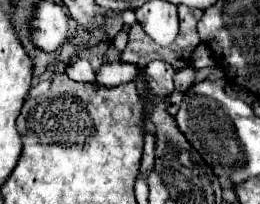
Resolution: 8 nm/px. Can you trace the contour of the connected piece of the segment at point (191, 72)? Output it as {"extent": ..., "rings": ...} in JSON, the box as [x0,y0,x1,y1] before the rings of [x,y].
{"extent":[174,66,196,92],"rings":[[[186,66],[186,68],[176,72],[176,76],[174,76],[176,92],[186,92],[194,84],[196,84],[196,70],[194,70],[194,66]]]}

